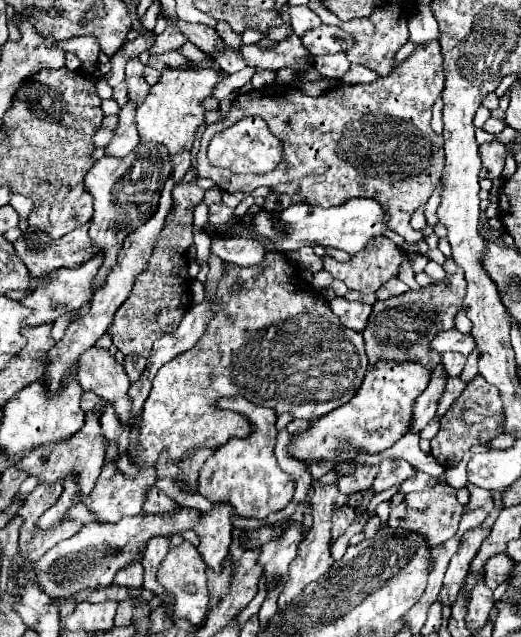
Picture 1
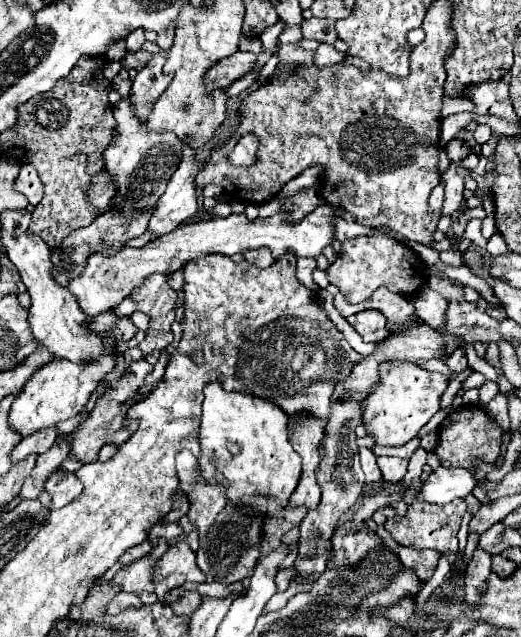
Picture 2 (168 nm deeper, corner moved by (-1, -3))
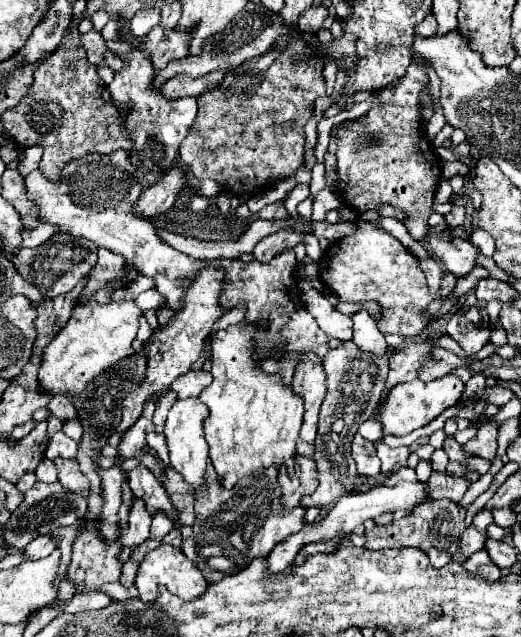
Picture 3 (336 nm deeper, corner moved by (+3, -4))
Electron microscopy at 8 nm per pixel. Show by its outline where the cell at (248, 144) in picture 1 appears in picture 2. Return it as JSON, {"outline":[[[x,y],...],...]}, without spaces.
{"outline":[[[245,134],[237,146],[233,148],[233,152],[229,154],[229,160],[237,166],[249,166],[251,162],[255,162],[255,150],[257,150],[257,138],[253,134]]]}

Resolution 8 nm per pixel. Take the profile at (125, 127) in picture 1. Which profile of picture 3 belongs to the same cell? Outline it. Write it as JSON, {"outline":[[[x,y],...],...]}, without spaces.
{"outline":[[[155,27],[151,33],[145,35],[141,43],[141,51],[147,53],[155,71],[167,67],[171,59],[185,59],[189,47],[189,33],[179,33],[175,29]]]}

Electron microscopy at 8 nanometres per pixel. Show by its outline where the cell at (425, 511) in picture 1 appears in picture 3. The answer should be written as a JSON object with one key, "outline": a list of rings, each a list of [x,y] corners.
{"outline":[[[437,499],[437,501],[421,503],[409,515],[405,515],[401,521],[393,521],[389,525],[377,525],[373,531],[367,533],[365,547],[369,547],[369,549],[417,547],[429,555],[431,565],[435,569],[441,569],[443,565],[447,565],[453,559],[453,555],[459,547],[459,535],[463,531],[465,531],[465,523],[463,523],[463,513],[461,513],[459,505],[453,503],[451,499]]]}

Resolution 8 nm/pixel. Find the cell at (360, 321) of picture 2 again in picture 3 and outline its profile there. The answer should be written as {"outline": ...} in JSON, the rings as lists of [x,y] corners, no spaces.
{"outline":[[[359,311],[351,315],[351,319],[353,319],[353,343],[365,353],[383,357],[387,353],[387,343],[371,315],[367,311]]]}

